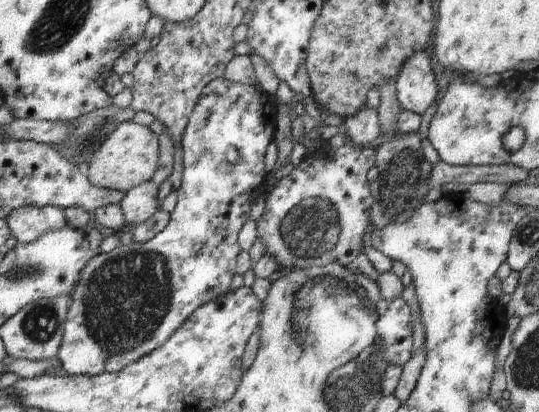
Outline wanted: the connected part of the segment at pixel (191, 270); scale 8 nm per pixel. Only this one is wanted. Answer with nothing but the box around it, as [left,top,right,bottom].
[57,78,277,375]

